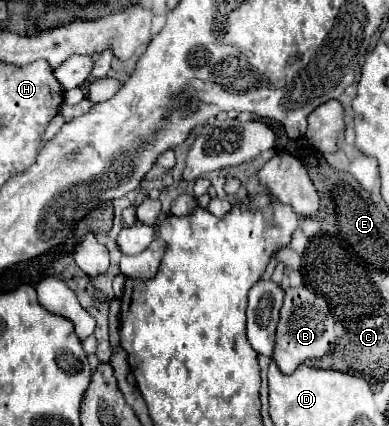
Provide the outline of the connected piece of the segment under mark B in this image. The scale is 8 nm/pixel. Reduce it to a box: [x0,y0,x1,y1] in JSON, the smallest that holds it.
[274,288,336,374]

